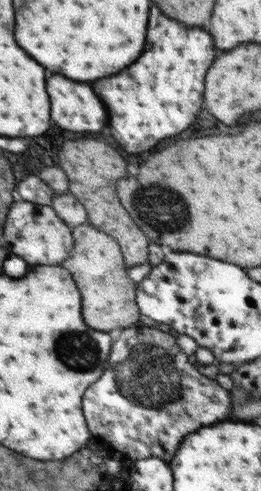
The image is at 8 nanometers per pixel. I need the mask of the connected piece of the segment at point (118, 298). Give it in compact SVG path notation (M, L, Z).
M90 223L73 228L75 238L74 254L70 260L64 262L82 286L82 300L84 300L84 314L86 324L92 329L107 334L116 329L134 327L140 320L141 308L137 301L139 283L128 276L128 266L121 249L121 244L108 233L98 230Z

